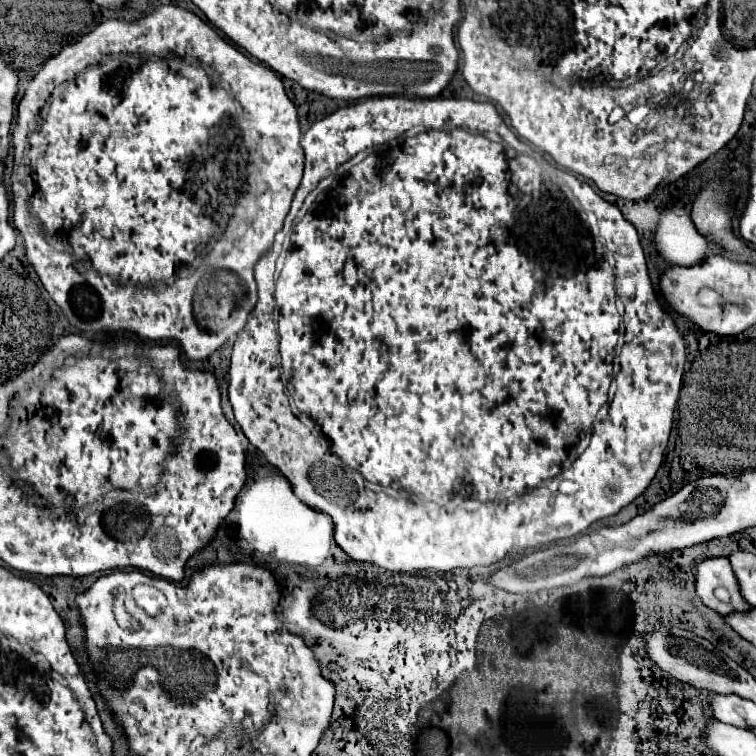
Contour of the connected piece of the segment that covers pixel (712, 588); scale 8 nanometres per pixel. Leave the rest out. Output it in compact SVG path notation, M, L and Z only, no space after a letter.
M723 556L703 558L697 564L695 592L705 606L709 606L719 614L749 608L749 604L739 594L737 578L731 570L731 564Z

